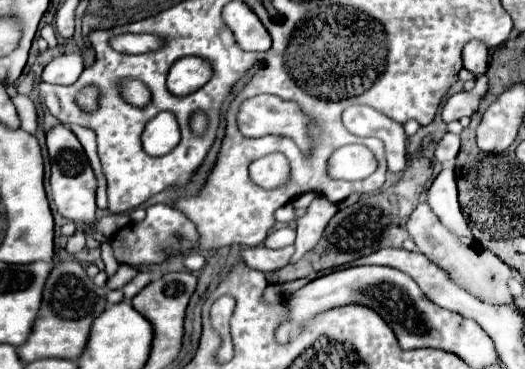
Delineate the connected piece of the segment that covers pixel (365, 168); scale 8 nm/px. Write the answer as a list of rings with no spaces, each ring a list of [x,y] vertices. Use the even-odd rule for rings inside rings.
[[[341,147],[329,157],[329,177],[357,181],[365,179],[375,171],[373,153],[365,147]]]

